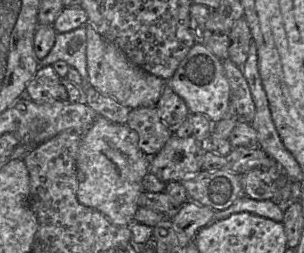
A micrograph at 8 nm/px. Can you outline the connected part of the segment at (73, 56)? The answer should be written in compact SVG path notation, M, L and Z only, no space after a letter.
M86 25L66 33L57 33L55 43L50 52L39 61L39 66L53 65L59 60L67 62L75 68L81 78L80 89L84 101L84 90L88 83L87 60L86 60Z

